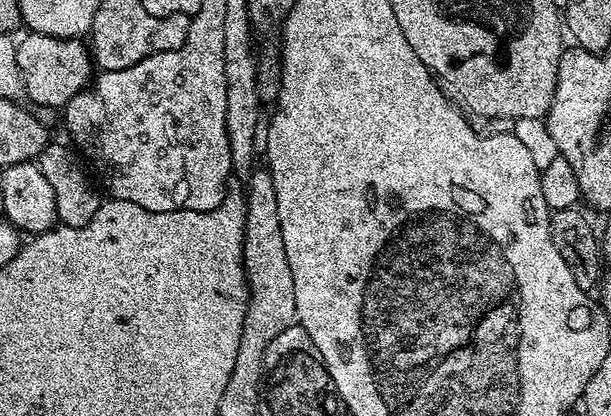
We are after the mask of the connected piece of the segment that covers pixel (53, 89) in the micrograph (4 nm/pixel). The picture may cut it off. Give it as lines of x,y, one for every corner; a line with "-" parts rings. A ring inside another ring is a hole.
29,31
26,35
28,36
19,37
16,57
18,58
20,73
24,79
24,91
27,99
32,99
33,102
31,101
31,103
33,105
41,104
44,108
63,109
64,105
70,102
70,98
74,98
74,94
81,88
89,87
90,81
93,79
94,57
89,45
80,38
64,40
61,36
47,36
44,33
33,31

